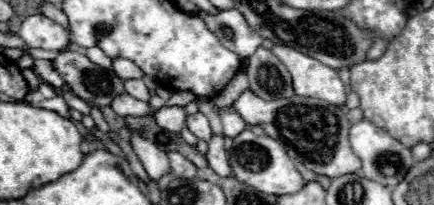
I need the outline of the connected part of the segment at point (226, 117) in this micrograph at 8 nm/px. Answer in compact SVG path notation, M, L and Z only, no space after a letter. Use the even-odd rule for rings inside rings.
M232 107L220 109L220 119L222 119L222 127L224 127L226 137L236 137L238 133L242 133L246 129L244 119Z

